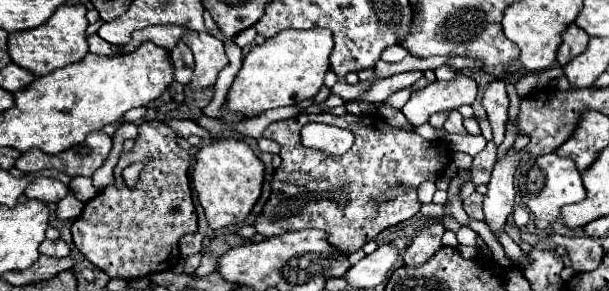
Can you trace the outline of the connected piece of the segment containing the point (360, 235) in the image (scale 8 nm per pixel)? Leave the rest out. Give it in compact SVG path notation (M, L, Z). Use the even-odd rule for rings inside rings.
M298 114L270 124L264 130L264 136L276 140L282 146L282 166L274 172L272 196L254 222L256 230L262 236L270 238L286 234L290 230L320 228L328 234L330 244L346 254L360 250L384 228L404 222L420 212L416 188L422 182L430 180L434 174L442 174L452 160L452 152L446 142L424 140L416 132L394 128L380 116L366 114ZM308 122L322 122L350 130L354 134L354 146L342 156L332 156L302 146L300 130ZM316 176L322 178L316 180ZM400 182L410 184L410 190L406 194L384 204L372 200L374 196L390 190Z

